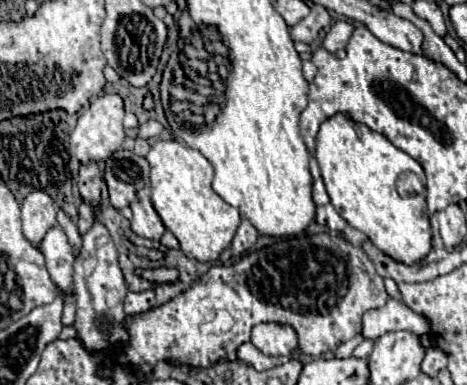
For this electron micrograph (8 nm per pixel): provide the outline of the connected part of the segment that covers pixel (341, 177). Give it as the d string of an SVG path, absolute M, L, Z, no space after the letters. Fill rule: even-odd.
M335 113L327 117L317 131L315 159L319 163L323 183L337 213L341 213L341 217L345 217L351 227L363 231L375 247L379 247L389 257L409 265L421 261L429 253L433 231L427 217L425 171L413 157L397 149L385 135L371 131L365 123L353 121L347 113Z

